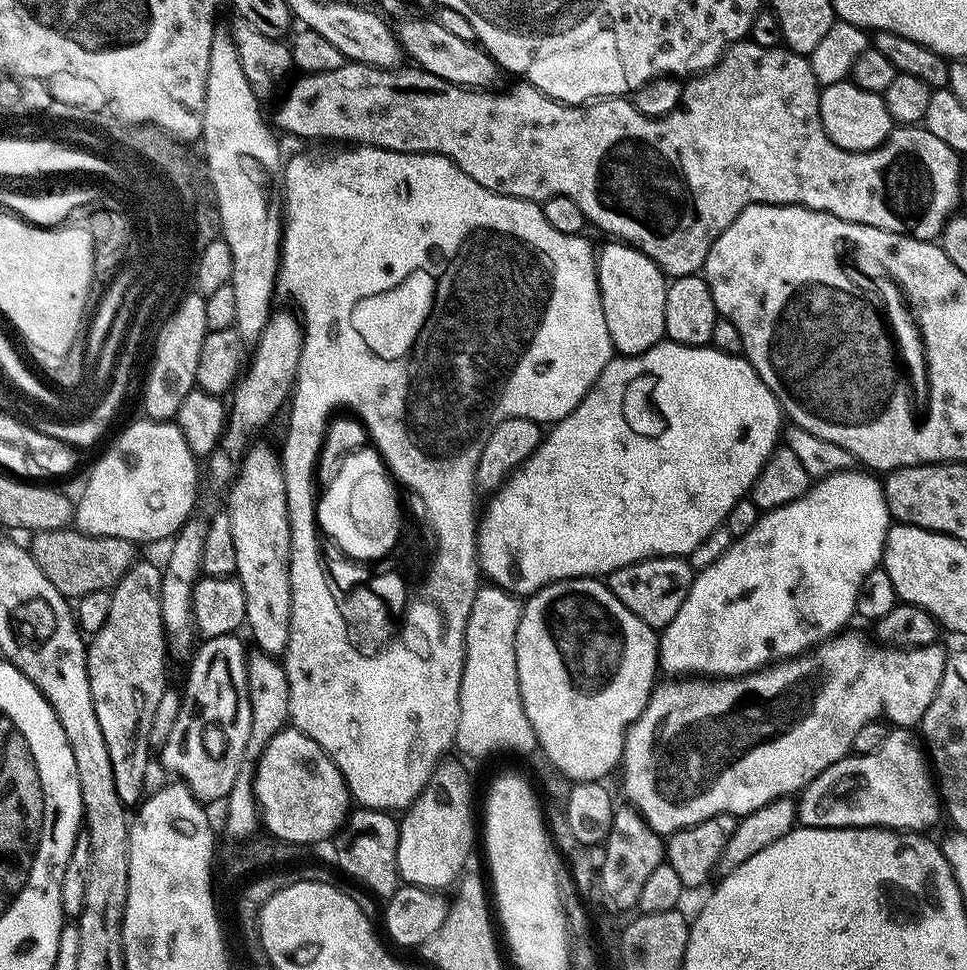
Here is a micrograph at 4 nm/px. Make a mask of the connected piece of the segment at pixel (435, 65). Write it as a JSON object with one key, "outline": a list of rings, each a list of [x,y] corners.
{"outline":[[[408,18],[399,25],[398,39],[403,55],[408,56],[415,67],[423,72],[434,74],[451,84],[457,84],[463,88],[475,88],[488,90],[493,87],[498,73],[498,65],[479,43],[463,40],[454,34],[448,33],[435,18],[428,20],[412,20]]]}

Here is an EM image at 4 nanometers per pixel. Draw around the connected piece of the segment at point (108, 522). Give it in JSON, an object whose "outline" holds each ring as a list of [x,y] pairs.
{"outline":[[[139,418],[116,441],[112,444],[112,449],[97,462],[92,468],[92,473],[88,476],[88,481],[84,484],[84,489],[80,492],[80,500],[74,504],[74,524],[81,532],[85,532],[88,536],[109,536],[110,538],[122,538],[123,540],[131,540],[137,545],[152,544],[155,540],[167,541],[169,538],[179,532],[180,527],[190,519],[193,515],[192,507],[196,504],[196,464],[198,457],[192,453],[190,446],[186,442],[186,438],[182,438],[182,430],[175,422],[166,420],[150,420],[147,418]]]}

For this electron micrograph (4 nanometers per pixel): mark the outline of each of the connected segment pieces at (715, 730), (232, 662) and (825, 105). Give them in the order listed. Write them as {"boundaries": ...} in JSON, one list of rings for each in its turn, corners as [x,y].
{"boundaries":[[[[845,630],[830,640],[824,641],[822,644],[816,645],[811,652],[804,653],[803,656],[794,656],[791,660],[781,660],[775,664],[769,664],[768,667],[760,669],[759,672],[751,672],[749,676],[733,676],[731,678],[668,678],[663,682],[657,683],[652,689],[652,697],[648,699],[648,704],[642,710],[642,714],[637,718],[634,724],[628,727],[628,734],[624,738],[624,755],[622,757],[622,772],[624,768],[624,796],[629,805],[639,812],[640,817],[644,819],[650,827],[652,827],[661,838],[667,838],[672,833],[694,826],[698,822],[706,822],[706,818],[714,818],[718,814],[730,814],[734,817],[749,816],[754,810],[758,810],[762,806],[766,806],[770,802],[774,802],[778,798],[787,796],[789,798],[795,797],[797,794],[803,792],[805,786],[810,782],[814,782],[814,778],[818,778],[818,774],[822,774],[822,770],[826,770],[830,766],[834,766],[834,762],[843,760],[845,756],[852,752],[852,743],[854,737],[858,734],[858,730],[862,730],[862,726],[866,726],[875,720],[887,722],[889,725],[896,728],[906,728],[909,730],[915,729],[921,723],[926,714],[926,710],[930,710],[930,702],[934,702],[934,694],[938,694],[938,686],[942,682],[942,674],[946,670],[946,662],[948,661],[949,653],[944,652],[943,643],[937,642],[935,644],[927,644],[922,648],[898,648],[895,646],[885,646],[875,639],[869,638],[867,640],[864,636],[859,636],[853,630]]],[[[233,634],[230,636],[210,636],[203,641],[204,645],[197,647],[191,653],[190,661],[192,665],[188,668],[188,677],[184,680],[184,688],[182,687],[182,699],[180,701],[180,709],[178,710],[178,718],[174,721],[174,726],[171,727],[170,736],[166,738],[163,745],[158,749],[160,755],[160,764],[168,772],[173,772],[175,779],[179,783],[184,784],[196,796],[197,800],[203,802],[205,805],[212,806],[215,800],[220,802],[227,801],[230,790],[234,786],[234,778],[238,778],[240,769],[245,763],[246,757],[244,751],[248,745],[250,738],[250,694],[248,693],[248,652],[244,644],[240,641],[239,635]]],[[[851,79],[825,84],[820,90],[820,117],[826,134],[840,148],[851,152],[869,152],[892,135],[894,121],[883,95],[862,90]]]]}

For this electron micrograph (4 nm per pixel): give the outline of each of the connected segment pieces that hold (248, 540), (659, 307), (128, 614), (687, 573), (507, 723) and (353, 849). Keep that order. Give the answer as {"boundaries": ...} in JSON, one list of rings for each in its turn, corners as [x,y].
{"boundaries":[[[[256,442],[249,447],[248,451],[244,453],[240,467],[236,474],[236,479],[232,481],[228,492],[228,505],[226,511],[230,518],[230,530],[234,534],[234,550],[236,551],[236,571],[234,573],[237,580],[242,586],[242,594],[246,594],[246,614],[244,615],[246,621],[246,632],[252,635],[252,640],[259,651],[265,652],[267,656],[274,656],[277,658],[283,657],[284,652],[288,648],[290,642],[290,614],[292,613],[292,591],[290,590],[290,518],[288,517],[288,507],[286,506],[286,484],[284,482],[284,467],[280,464],[280,458],[277,449],[267,448],[266,445]]],[[[608,242],[603,249],[602,247],[598,252],[598,259],[596,261],[596,277],[598,278],[598,286],[600,287],[600,297],[602,298],[602,314],[606,314],[606,330],[610,330],[610,342],[613,349],[621,356],[637,356],[646,350],[650,350],[658,343],[665,339],[666,333],[664,327],[666,326],[666,294],[668,293],[669,281],[666,279],[663,272],[656,263],[646,254],[642,254],[639,248],[633,248],[631,244],[623,242]]],[[[137,559],[111,589],[107,597],[108,613],[104,621],[99,621],[93,640],[86,644],[94,714],[98,714],[98,727],[102,729],[102,738],[106,738],[110,767],[114,769],[114,787],[126,806],[139,805],[145,795],[144,779],[148,776],[150,754],[147,738],[158,702],[170,684],[170,649],[162,622],[161,594],[161,565]]],[[[654,556],[650,560],[639,560],[630,566],[616,568],[608,573],[606,583],[609,590],[642,622],[646,622],[653,630],[662,630],[678,614],[682,602],[686,602],[686,594],[690,594],[694,573],[687,559],[678,556]]],[[[481,586],[466,622],[464,669],[454,744],[476,760],[484,760],[495,752],[517,752],[524,756],[527,752],[535,753],[538,748],[534,726],[530,726],[530,718],[526,718],[518,686],[516,635],[521,611],[521,601],[511,592],[495,586]]],[[[358,808],[349,813],[345,825],[335,837],[336,860],[348,875],[363,882],[361,885],[375,897],[387,900],[400,887],[397,874],[399,841],[399,821],[391,813],[383,809]]]]}

